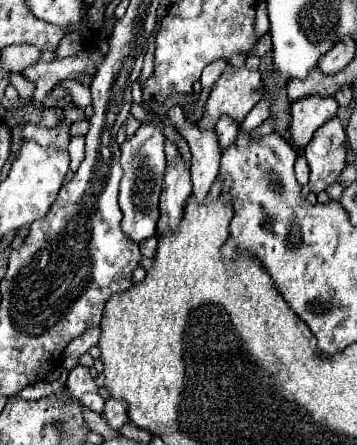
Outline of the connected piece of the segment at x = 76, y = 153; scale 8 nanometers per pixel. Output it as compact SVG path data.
M78 136L78 138L72 138L70 144L68 144L68 154L70 154L70 170L76 172L78 166L82 164L84 160L84 136Z

